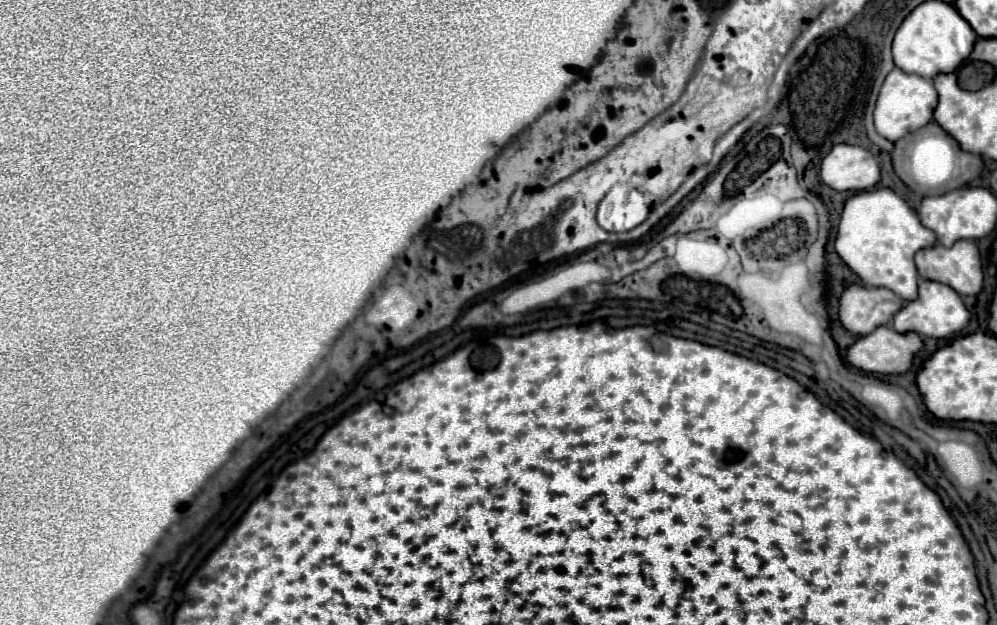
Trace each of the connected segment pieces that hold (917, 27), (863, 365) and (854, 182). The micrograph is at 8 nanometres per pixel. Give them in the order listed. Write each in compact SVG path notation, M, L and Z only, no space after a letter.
M926 1L920 3L898 27L894 43L892 43L892 55L898 69L904 73L914 73L924 79L934 79L940 73L954 73L962 61L968 59L972 53L972 45L976 41L974 29L950 3L942 1Z
M888 325L878 327L874 333L860 337L850 349L848 349L848 361L866 371L866 373L884 373L884 375L902 375L908 373L912 369L912 361L916 357L916 353L924 351L924 341L918 333L898 333Z
M836 145L824 157L820 177L836 191L868 191L880 181L880 167L868 149Z

